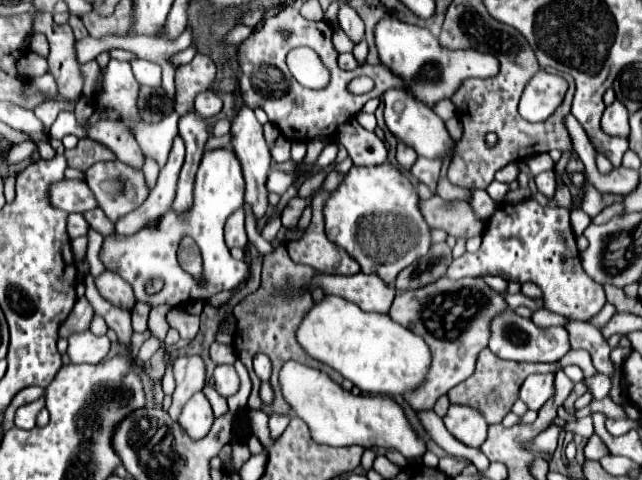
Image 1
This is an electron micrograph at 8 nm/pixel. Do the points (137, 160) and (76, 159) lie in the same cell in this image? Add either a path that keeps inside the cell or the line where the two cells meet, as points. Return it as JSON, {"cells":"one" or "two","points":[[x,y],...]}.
{"cells":"two","points":[[88,137],[94,139],[95,141],[98,141],[99,143],[102,143],[105,147],[111,149],[111,151],[115,153],[116,158]]}

